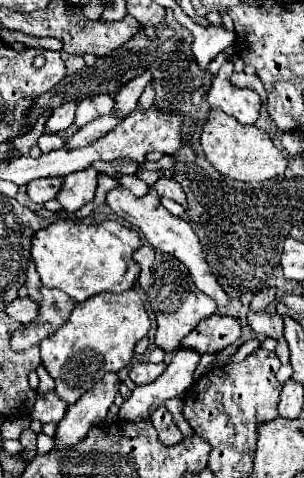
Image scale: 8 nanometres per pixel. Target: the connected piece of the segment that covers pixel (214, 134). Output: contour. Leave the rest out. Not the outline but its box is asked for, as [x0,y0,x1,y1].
[202,110,288,182]

